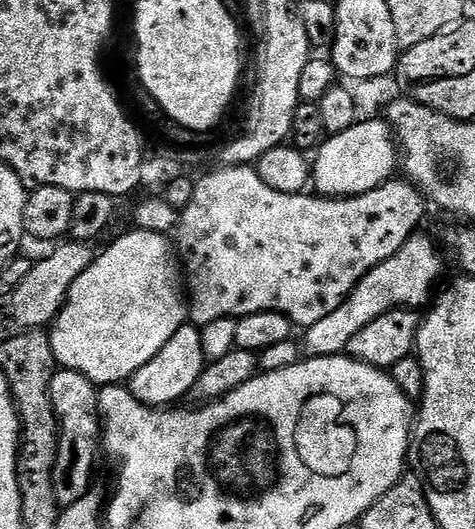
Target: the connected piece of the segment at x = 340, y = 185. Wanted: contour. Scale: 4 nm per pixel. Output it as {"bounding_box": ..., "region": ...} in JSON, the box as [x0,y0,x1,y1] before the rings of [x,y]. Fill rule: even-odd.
{"bounding_box":[312,118,400,198],"region":[[[362,118],[348,130],[327,135],[318,145],[312,156],[312,188],[317,195],[331,198],[368,194],[391,179],[399,164],[400,149],[390,125],[382,118]]]}

